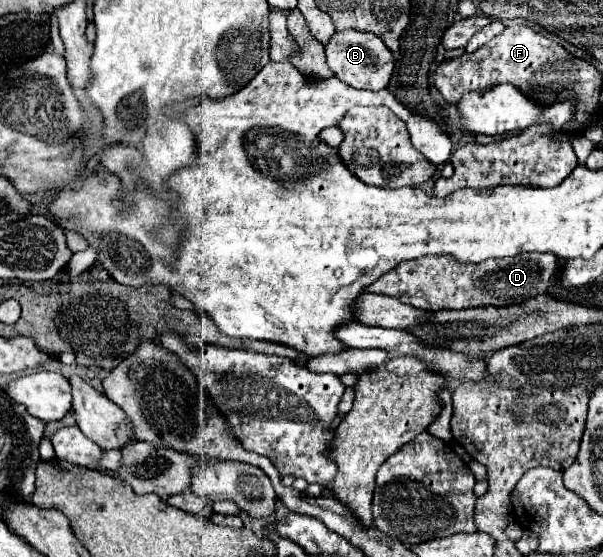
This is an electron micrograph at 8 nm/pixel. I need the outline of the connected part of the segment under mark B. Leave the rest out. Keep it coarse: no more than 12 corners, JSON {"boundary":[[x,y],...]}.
{"boundary":[[335,33],[325,47],[335,77],[387,87],[395,59],[375,33]]}

